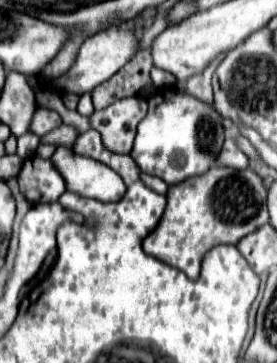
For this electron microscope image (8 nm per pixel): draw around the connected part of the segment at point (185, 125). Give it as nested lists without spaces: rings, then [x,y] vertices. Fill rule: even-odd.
[[[182,86],[156,88],[148,96],[148,114],[138,124],[138,134],[130,156],[144,174],[158,176],[174,186],[200,176],[216,164],[224,146],[222,116],[214,104],[190,96]]]

